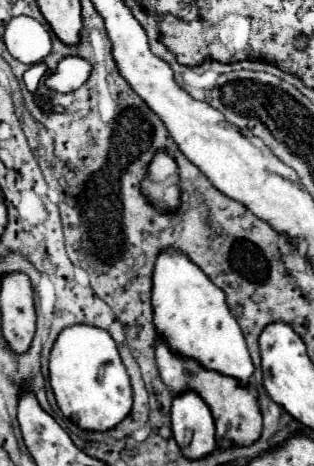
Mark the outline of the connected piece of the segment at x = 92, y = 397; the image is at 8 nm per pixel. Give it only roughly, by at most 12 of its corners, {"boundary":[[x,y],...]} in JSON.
{"boundary":[[88,324],[50,352],[58,408],[106,432],[132,410],[116,342]]}

